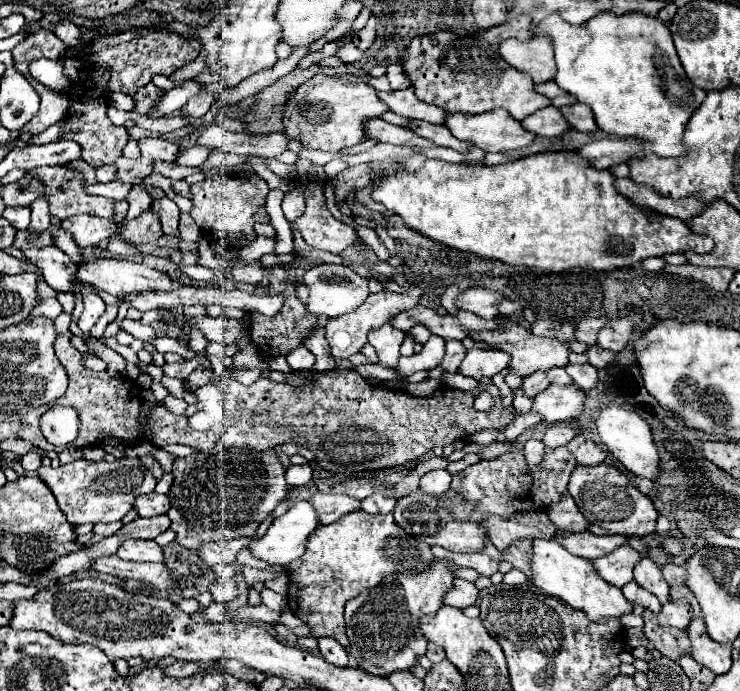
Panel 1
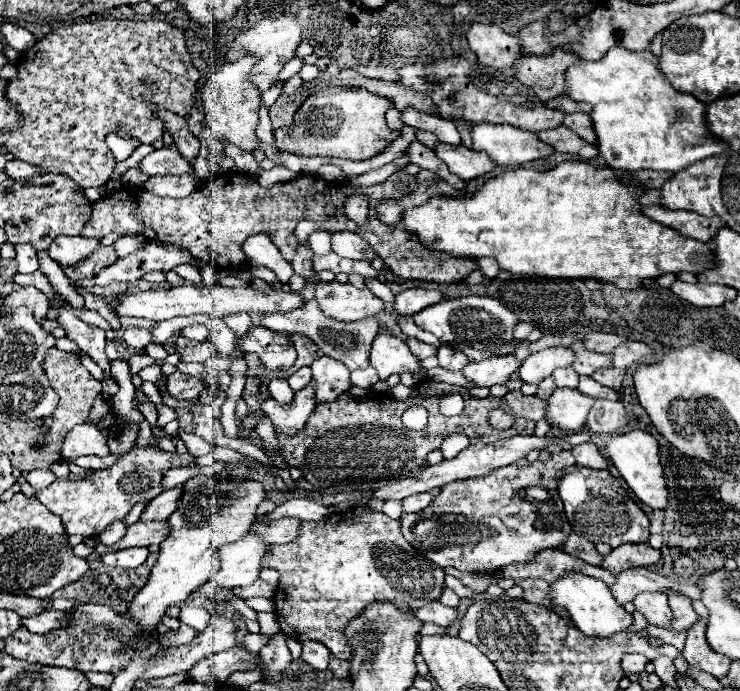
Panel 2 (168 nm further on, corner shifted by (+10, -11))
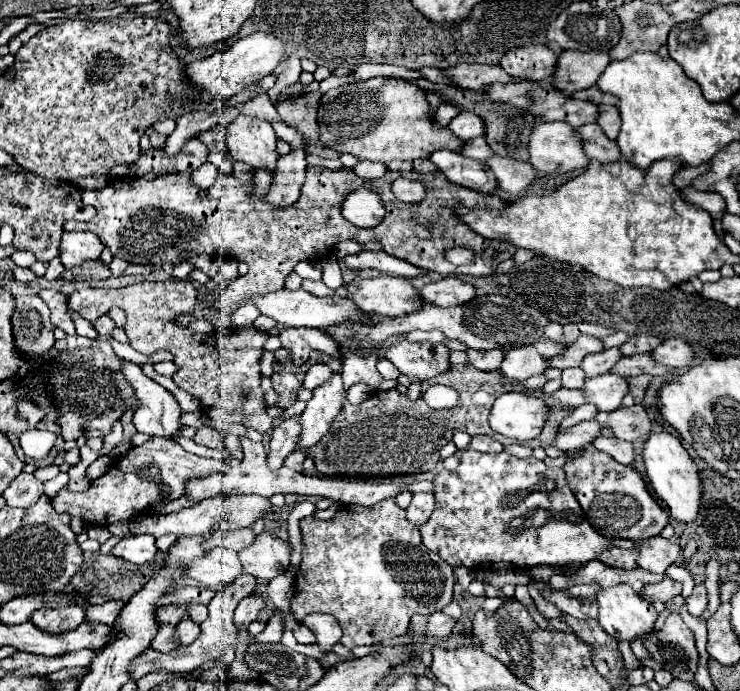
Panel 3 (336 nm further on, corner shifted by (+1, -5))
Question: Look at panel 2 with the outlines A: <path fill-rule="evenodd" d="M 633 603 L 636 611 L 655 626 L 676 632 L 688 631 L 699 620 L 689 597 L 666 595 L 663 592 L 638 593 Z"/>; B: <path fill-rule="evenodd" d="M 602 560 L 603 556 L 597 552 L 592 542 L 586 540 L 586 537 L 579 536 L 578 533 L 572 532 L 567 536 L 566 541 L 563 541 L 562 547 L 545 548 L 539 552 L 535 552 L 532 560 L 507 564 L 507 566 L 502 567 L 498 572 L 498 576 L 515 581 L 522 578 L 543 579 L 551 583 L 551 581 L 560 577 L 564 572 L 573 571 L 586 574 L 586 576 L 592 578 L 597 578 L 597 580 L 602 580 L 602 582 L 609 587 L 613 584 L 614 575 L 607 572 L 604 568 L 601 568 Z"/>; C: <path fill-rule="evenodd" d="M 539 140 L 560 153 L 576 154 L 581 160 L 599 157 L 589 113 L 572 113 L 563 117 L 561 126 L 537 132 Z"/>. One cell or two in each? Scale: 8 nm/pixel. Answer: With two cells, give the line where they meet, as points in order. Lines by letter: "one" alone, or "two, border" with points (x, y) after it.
A: two, border (669, 596), (667, 600), (672, 616), (667, 627)
B: two, border (562, 547), (564, 551), (571, 555), (600, 566)
C: two, border (561, 126), (564, 125), (583, 140), (594, 144)

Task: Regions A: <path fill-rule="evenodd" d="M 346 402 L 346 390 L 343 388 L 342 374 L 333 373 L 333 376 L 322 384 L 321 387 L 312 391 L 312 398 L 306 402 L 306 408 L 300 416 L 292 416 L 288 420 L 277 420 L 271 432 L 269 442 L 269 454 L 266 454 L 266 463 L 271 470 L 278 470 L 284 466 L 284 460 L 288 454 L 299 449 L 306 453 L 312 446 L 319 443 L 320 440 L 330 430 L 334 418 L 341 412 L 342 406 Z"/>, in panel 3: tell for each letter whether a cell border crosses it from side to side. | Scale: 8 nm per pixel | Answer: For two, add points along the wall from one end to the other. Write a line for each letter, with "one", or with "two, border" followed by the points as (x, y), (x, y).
A: two, border (298, 416), (299, 433), (295, 441), (296, 448)

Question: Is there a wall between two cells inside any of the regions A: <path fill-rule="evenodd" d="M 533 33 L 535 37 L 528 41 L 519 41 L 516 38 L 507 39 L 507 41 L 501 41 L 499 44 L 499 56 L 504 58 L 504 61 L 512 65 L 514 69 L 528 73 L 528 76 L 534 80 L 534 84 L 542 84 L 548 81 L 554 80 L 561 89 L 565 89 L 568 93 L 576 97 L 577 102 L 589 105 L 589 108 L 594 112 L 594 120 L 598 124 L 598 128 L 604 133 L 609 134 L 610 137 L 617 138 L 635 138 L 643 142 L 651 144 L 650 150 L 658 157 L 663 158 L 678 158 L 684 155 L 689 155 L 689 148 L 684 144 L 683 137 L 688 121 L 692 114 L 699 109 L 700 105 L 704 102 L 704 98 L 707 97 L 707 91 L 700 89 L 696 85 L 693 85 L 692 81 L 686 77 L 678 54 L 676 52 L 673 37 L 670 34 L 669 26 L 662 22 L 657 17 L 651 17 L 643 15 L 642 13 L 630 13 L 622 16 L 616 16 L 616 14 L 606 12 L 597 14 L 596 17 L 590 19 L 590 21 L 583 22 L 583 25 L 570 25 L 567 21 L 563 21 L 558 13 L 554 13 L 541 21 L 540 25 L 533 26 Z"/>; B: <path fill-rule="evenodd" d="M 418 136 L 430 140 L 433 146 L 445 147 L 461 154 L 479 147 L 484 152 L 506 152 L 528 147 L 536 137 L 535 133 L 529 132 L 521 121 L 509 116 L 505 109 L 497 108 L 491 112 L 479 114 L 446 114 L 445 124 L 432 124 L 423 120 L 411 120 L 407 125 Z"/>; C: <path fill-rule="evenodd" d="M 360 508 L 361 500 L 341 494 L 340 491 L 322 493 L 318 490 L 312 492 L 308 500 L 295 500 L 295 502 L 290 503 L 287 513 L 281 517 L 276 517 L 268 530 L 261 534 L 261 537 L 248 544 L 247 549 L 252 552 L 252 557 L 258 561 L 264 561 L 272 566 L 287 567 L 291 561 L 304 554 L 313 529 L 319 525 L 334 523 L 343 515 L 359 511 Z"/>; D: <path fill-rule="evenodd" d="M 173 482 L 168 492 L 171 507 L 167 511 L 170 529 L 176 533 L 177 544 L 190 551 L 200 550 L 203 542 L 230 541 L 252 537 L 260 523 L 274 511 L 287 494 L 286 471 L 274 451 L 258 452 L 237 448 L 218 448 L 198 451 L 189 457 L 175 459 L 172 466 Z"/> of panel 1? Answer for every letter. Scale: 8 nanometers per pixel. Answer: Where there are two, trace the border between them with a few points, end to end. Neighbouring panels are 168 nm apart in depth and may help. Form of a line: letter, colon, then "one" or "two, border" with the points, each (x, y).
A: two, border (535, 36), (545, 35), (551, 41), (556, 65), (553, 79)
B: two, border (445, 123), (458, 138), (469, 140), (475, 146)
C: two, border (308, 499), (314, 507), (317, 515), (315, 519), (319, 524)
D: one

